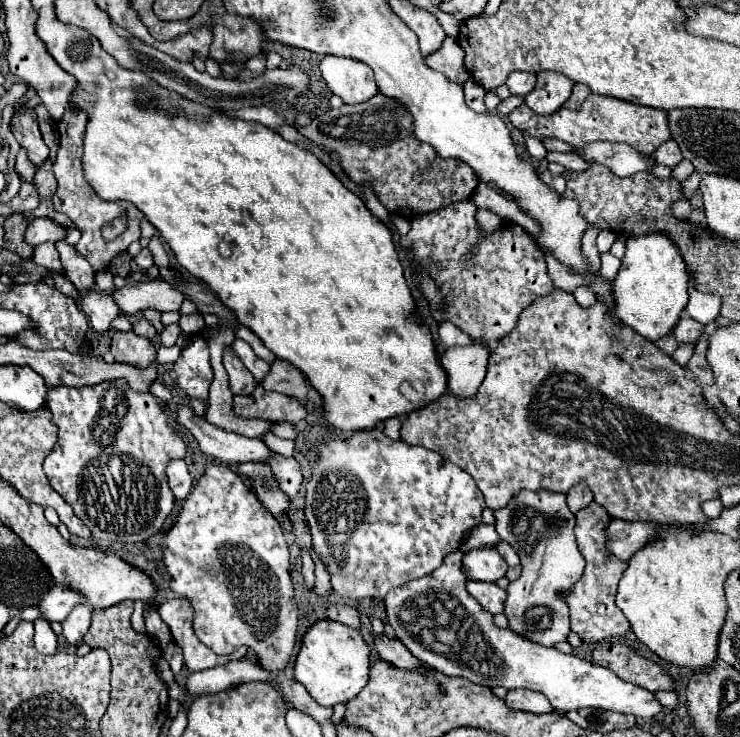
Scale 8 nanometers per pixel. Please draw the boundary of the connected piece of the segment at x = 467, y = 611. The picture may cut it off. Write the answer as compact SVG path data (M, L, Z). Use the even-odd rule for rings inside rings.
M455 550L443 560L439 570L393 588L385 598L387 620L393 626L395 636L415 658L423 660L423 664L447 676L461 676L489 688L505 686L507 690L537 690L545 694L553 710L561 714L577 708L603 708L635 718L653 718L663 710L653 692L623 682L611 670L579 656L535 644L511 628L495 626L493 614L483 610L467 592L467 576L461 570L461 560L463 552Z

